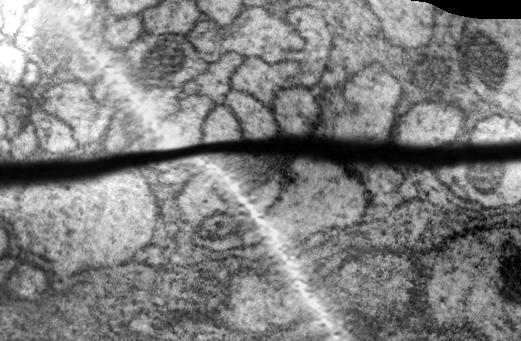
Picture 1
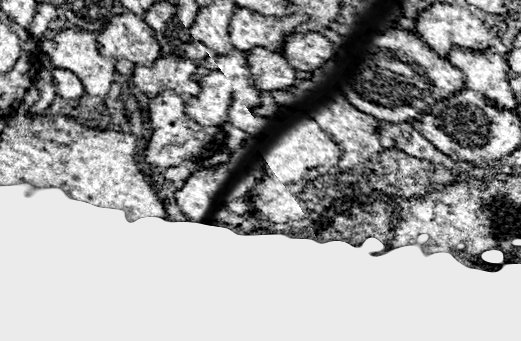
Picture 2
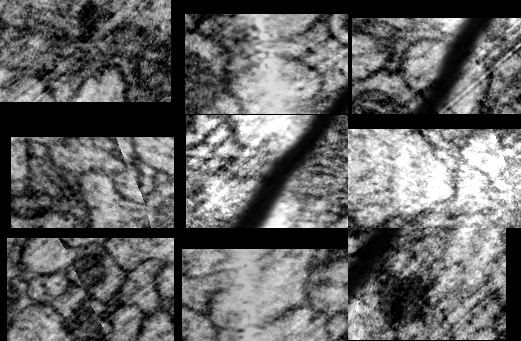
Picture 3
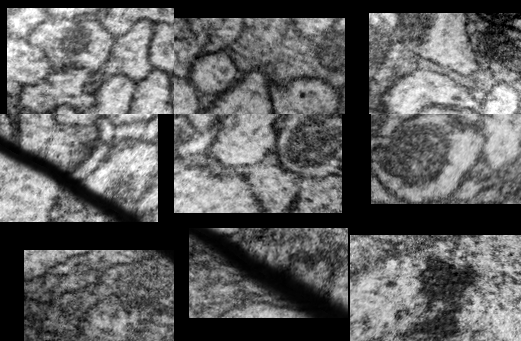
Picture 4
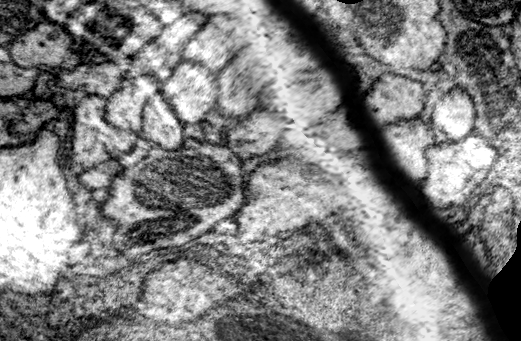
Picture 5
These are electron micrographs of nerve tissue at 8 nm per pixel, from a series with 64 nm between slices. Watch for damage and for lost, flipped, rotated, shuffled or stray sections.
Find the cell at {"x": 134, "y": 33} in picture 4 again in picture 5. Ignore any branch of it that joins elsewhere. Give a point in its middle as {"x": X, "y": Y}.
{"x": 163, "y": 55}

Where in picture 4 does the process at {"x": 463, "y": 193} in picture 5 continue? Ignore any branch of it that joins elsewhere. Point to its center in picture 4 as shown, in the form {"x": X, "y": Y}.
{"x": 507, "y": 114}

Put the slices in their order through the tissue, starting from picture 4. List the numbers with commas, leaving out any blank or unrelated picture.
4, 2, 3, 1, 5

